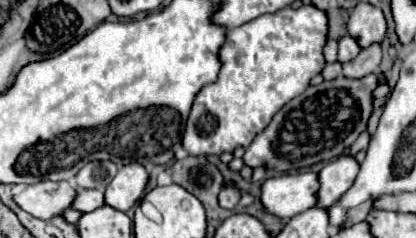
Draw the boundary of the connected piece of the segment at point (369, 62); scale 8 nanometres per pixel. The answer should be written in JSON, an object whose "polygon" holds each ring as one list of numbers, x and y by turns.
{"polygon":[[378,43,362,49,358,53,356,59,344,63,344,75,350,77,350,79,360,79,364,75,370,75,374,71,378,71,378,65,380,65,380,59,382,59,382,49]]}

